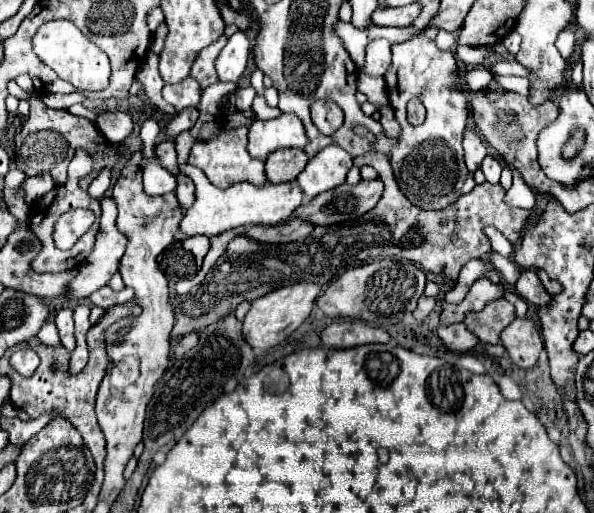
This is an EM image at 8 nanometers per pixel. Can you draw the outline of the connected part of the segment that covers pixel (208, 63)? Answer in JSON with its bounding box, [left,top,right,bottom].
[190,35,228,91]

